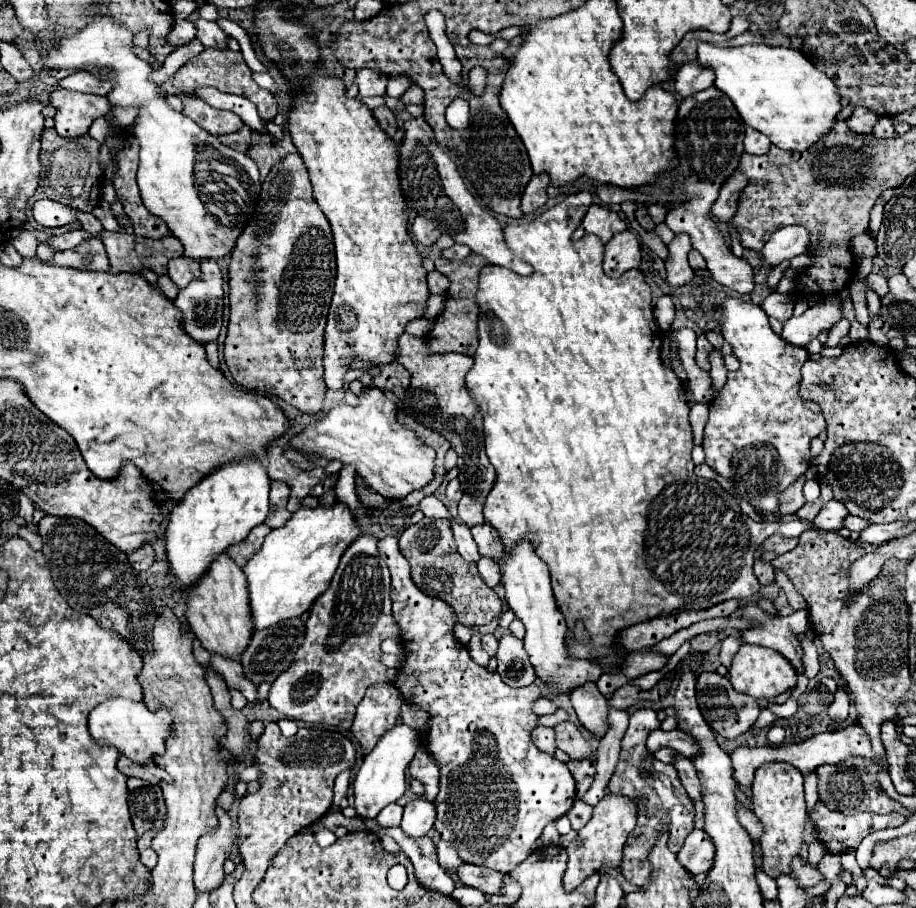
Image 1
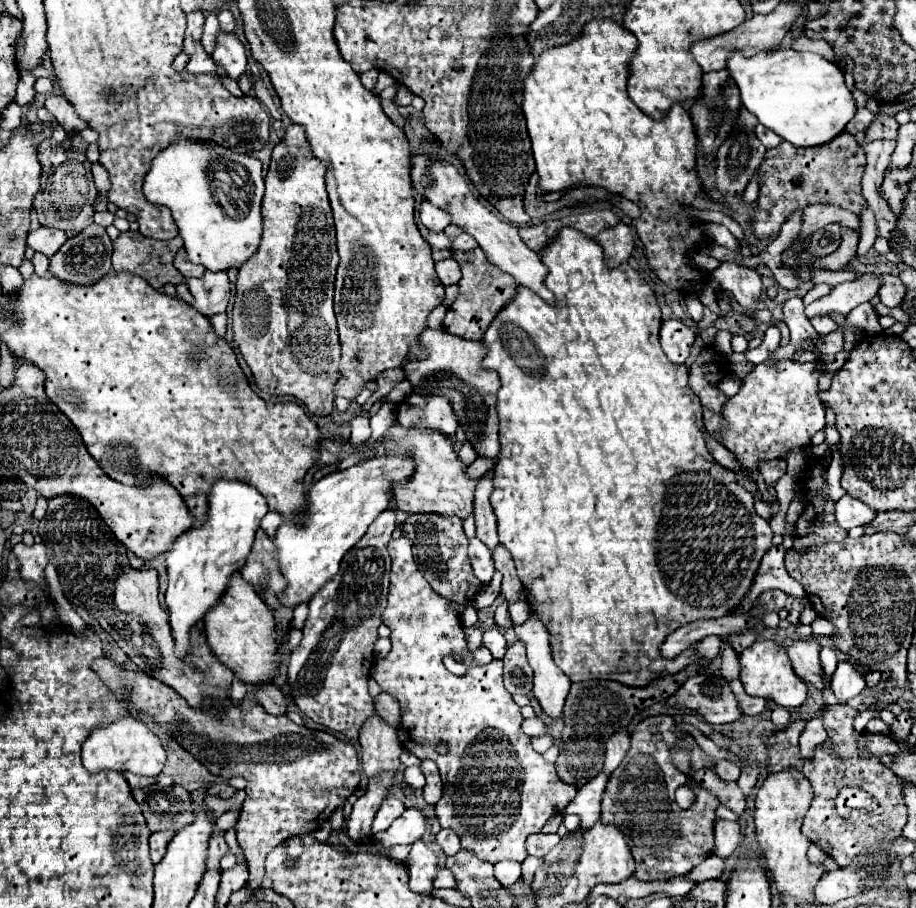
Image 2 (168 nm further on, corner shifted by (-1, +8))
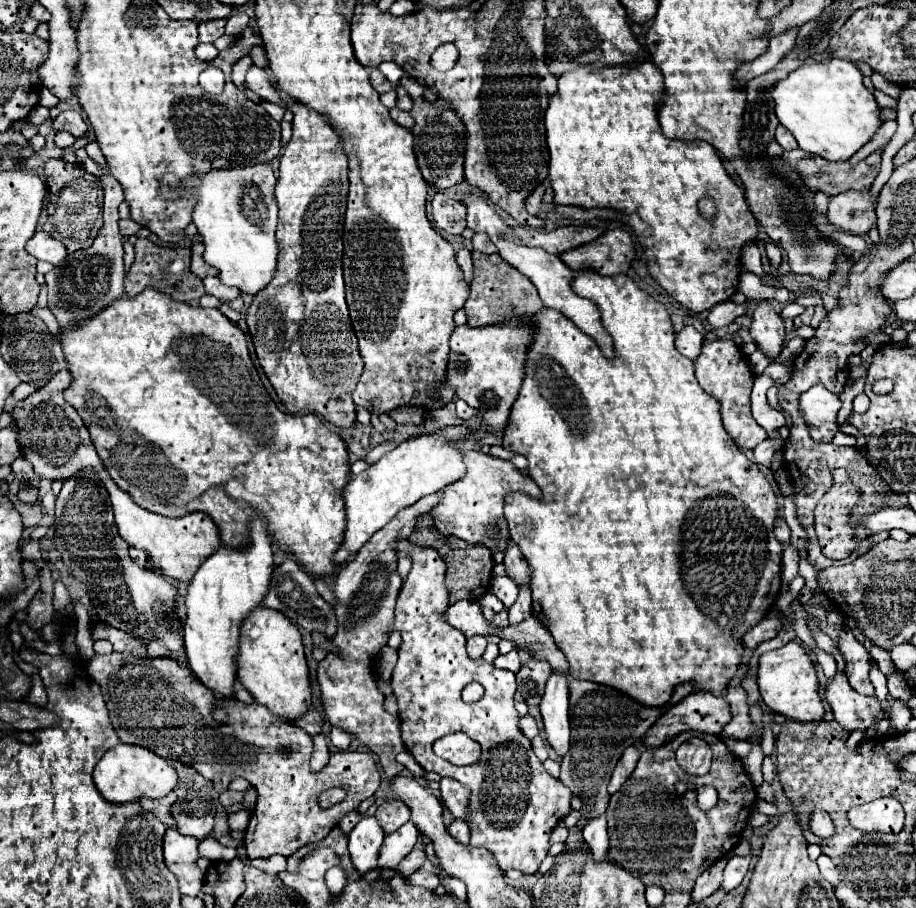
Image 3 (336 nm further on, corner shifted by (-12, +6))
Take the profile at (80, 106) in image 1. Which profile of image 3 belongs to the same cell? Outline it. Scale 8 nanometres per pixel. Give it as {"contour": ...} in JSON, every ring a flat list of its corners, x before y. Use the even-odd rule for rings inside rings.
{"contour":[[66,110,60,112,54,120,52,120,52,130,54,132,70,132,74,138,80,138,86,134,86,122,84,118,76,112,76,110]]}

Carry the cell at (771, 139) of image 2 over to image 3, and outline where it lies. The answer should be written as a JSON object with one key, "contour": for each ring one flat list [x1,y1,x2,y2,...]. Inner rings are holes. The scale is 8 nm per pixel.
{"contour":[[778,126,778,128,776,128,776,140,778,140,778,144,780,144,784,150,794,150,794,148,798,148,794,136,792,136,784,126]]}

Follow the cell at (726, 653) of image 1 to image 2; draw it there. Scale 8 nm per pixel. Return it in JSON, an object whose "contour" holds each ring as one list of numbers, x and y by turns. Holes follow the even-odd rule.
{"contour":[[725,644,723,652,721,652,721,658,723,658,721,674,723,674,727,680,737,678,737,676,739,676,739,660,737,660,737,652,733,650,731,644]]}

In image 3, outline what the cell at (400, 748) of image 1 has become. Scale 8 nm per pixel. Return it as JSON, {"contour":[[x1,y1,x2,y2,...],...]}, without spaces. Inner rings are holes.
{"contour":[[364,816,350,832,350,858,360,874,366,874,378,866,378,850,384,836,386,834,380,830,374,816]]}

